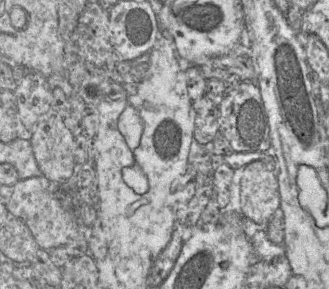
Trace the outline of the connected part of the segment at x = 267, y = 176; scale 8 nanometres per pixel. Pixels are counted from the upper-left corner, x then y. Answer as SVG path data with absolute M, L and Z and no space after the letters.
M262 160L245 166L240 190L242 214L258 225L266 225L280 208L278 177Z

